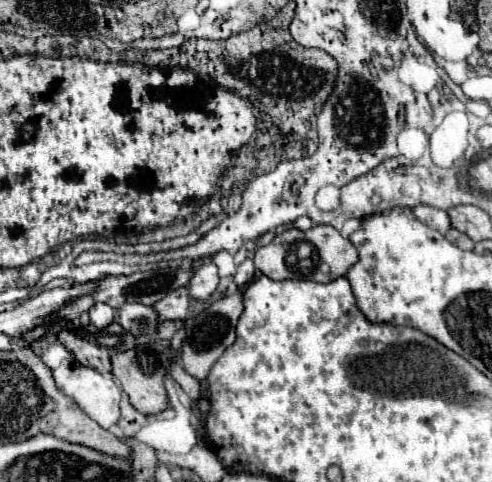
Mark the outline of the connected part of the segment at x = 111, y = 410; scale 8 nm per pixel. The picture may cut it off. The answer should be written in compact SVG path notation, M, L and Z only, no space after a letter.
M65 360L59 368L53 370L53 378L57 382L57 388L71 396L77 406L91 418L95 420L99 426L103 426L105 430L109 430L111 426L117 424L119 420L119 400L121 400L121 388L115 384L115 380L99 374L97 370L91 370L91 368L85 368L73 360Z

